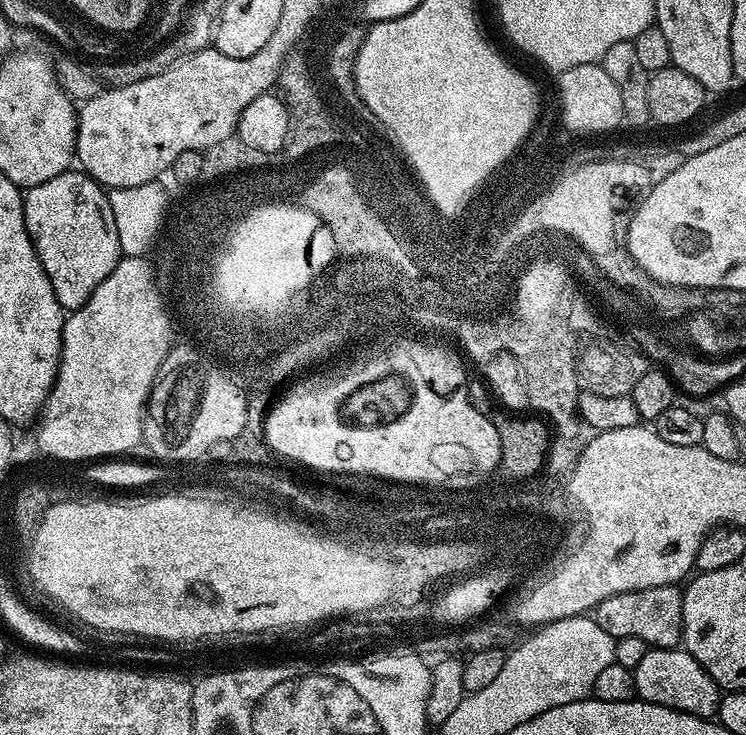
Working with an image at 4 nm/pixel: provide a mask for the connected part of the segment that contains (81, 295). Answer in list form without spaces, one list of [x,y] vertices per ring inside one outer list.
[[[69,170],[23,193],[24,221],[46,278],[66,310],[80,308],[122,259],[110,204],[101,185],[83,170]]]

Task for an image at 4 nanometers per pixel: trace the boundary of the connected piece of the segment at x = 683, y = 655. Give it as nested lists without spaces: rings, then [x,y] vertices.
[[[649,647],[646,658],[634,669],[637,697],[651,704],[673,708],[686,714],[712,718],[719,713],[722,689],[710,674],[683,647]]]

